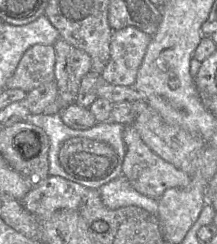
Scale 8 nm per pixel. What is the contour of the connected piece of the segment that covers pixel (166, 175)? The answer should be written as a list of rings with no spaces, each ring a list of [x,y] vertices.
[[[132,125],[123,132],[126,152],[122,175],[138,193],[158,200],[169,188],[185,188],[190,176],[154,153]]]

